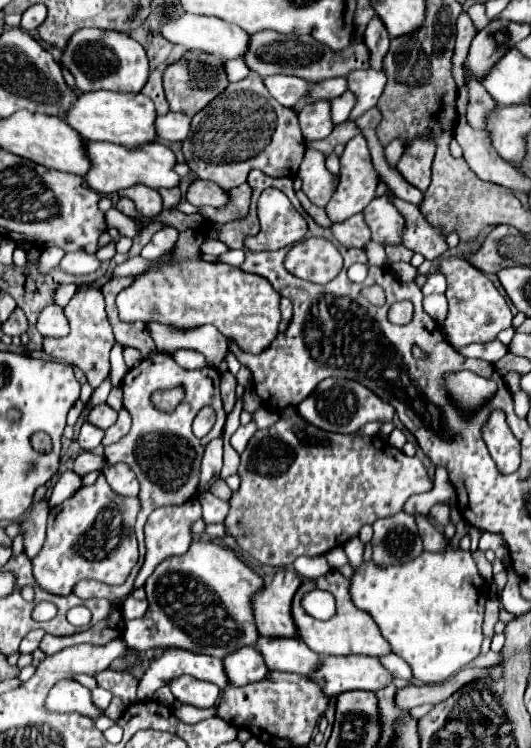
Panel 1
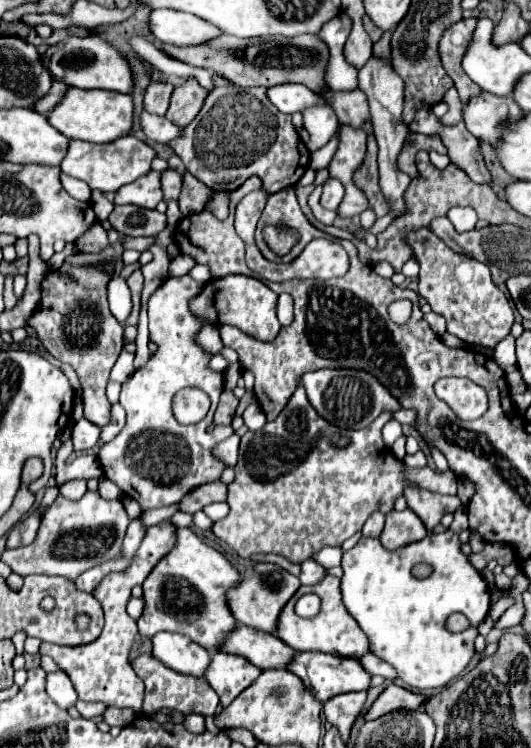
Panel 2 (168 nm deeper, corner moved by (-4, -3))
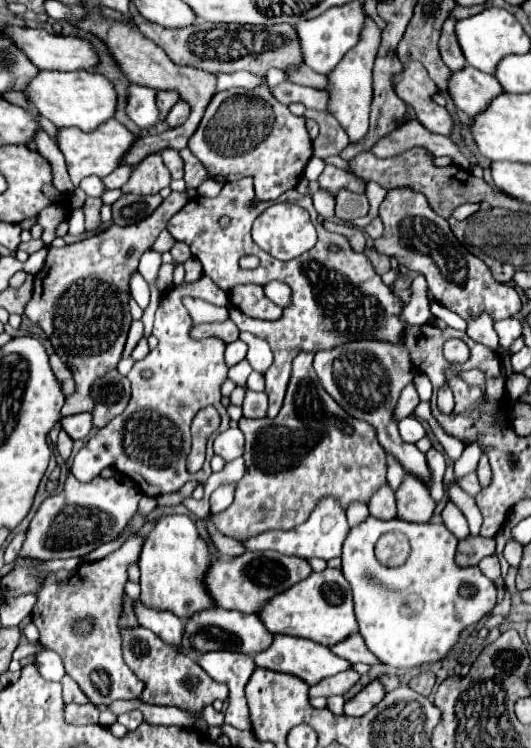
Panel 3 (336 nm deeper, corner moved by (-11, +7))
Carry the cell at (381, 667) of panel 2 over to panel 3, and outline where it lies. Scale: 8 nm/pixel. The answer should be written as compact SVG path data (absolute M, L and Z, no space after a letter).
M359 633L335 643L335 647L329 647L331 653L347 659L347 661L353 661L353 663L367 663L367 665L375 665L379 663L375 659L375 655L371 655L371 651L365 647L365 641Z

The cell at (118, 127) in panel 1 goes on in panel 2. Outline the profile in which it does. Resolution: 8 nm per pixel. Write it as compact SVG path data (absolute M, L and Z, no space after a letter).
M68 89L60 105L48 115L52 127L64 133L68 139L80 139L90 143L112 143L132 133L134 125L134 101L132 95L120 95L118 91L84 91Z

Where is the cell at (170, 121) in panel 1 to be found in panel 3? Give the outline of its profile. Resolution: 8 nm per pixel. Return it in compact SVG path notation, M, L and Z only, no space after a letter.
M129 85L127 89L127 117L139 127L151 127L159 123L159 109L155 105L155 89Z

